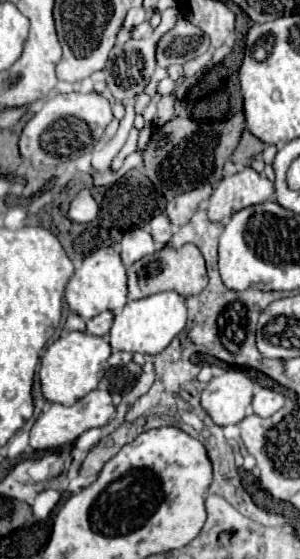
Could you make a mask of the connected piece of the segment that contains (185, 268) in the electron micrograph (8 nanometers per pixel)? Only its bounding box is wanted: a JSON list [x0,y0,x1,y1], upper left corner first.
[127,244,207,300]

